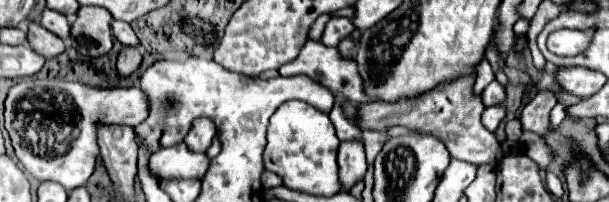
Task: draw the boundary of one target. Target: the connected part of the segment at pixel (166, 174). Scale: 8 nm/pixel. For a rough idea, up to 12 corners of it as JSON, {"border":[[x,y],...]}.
{"border":[[181,142],[155,152],[155,180],[203,178],[205,154]]}

